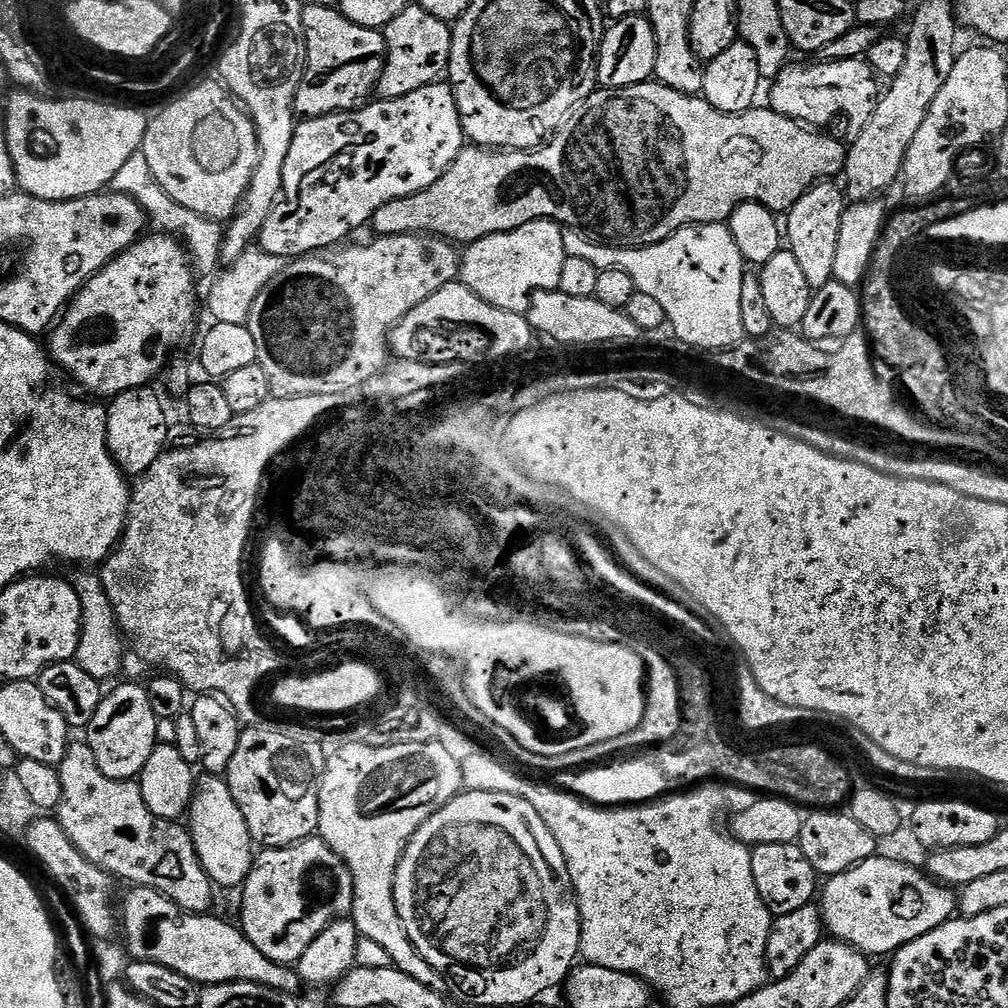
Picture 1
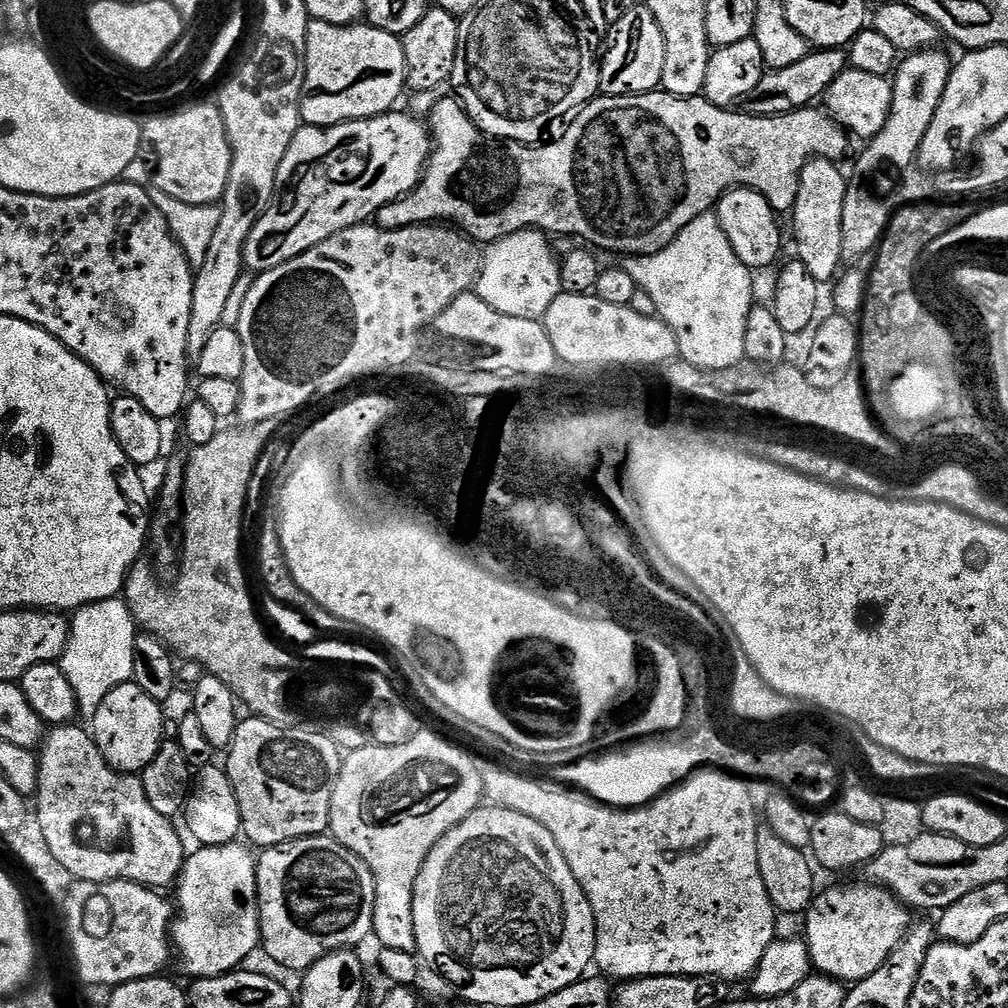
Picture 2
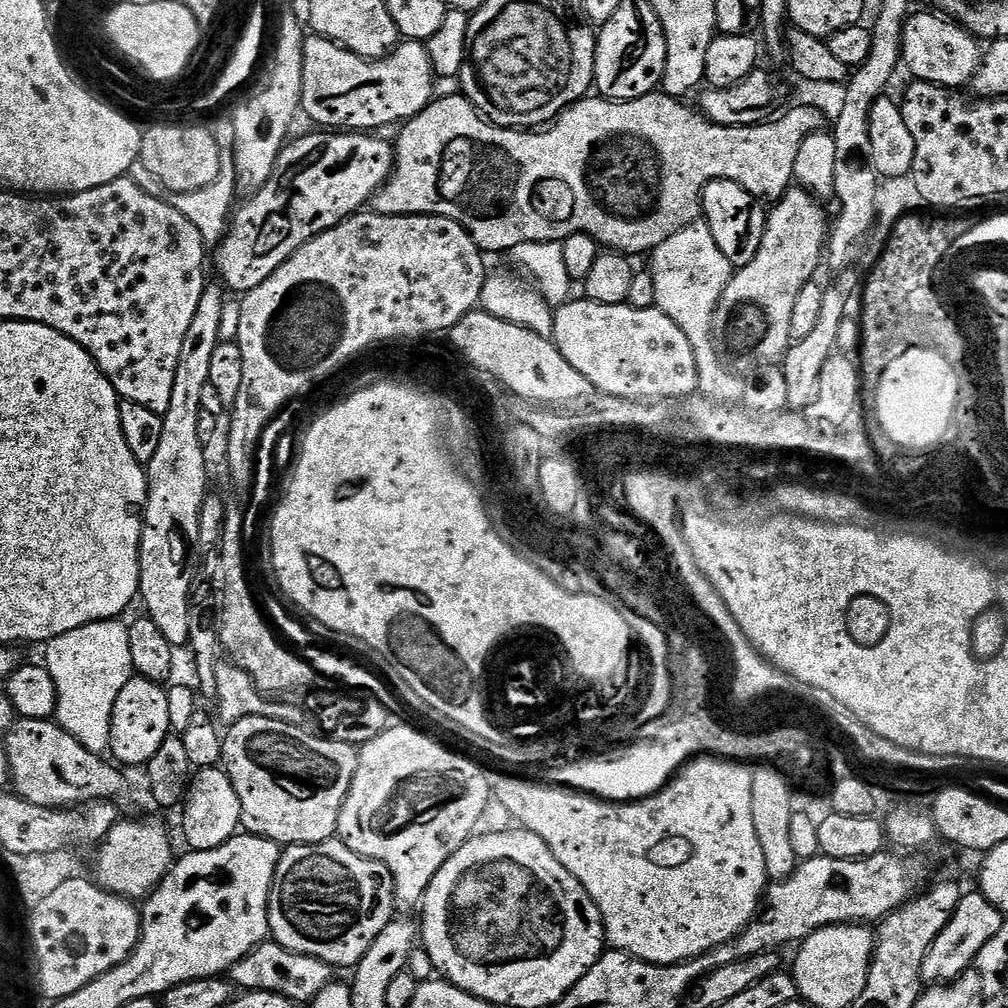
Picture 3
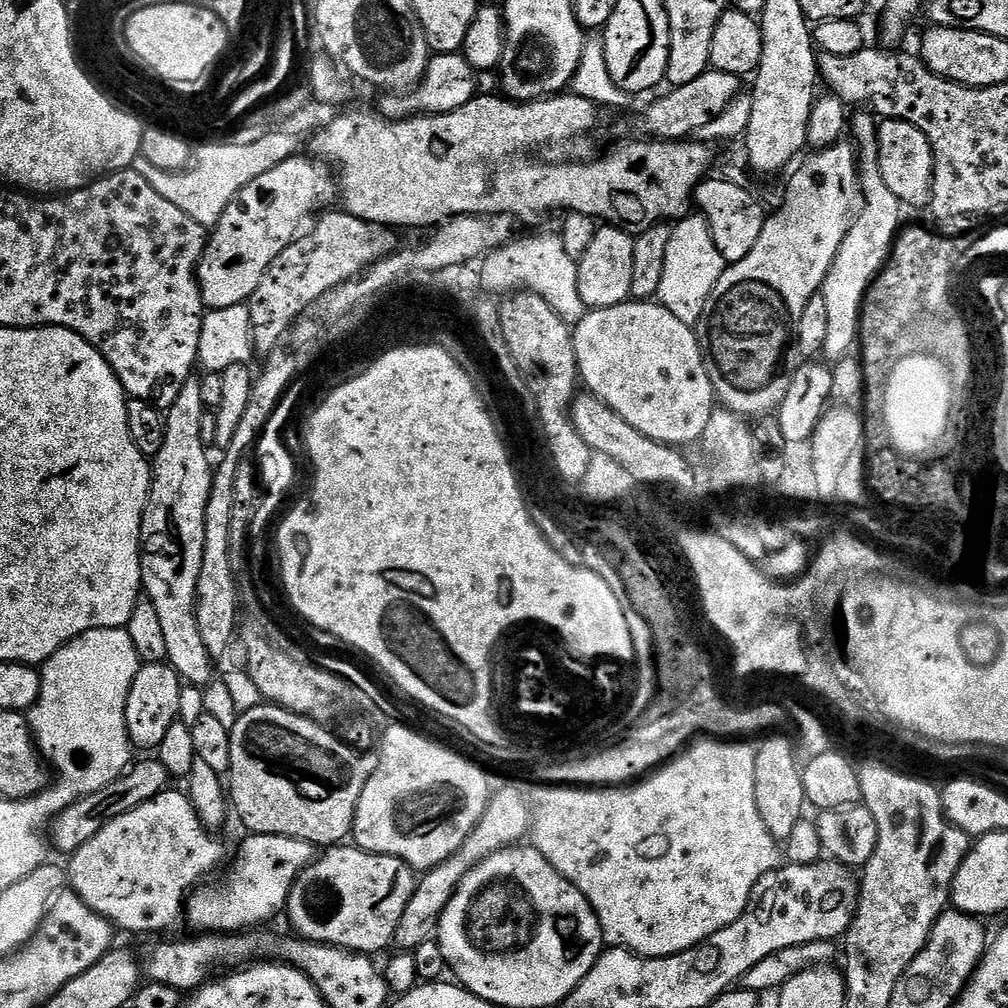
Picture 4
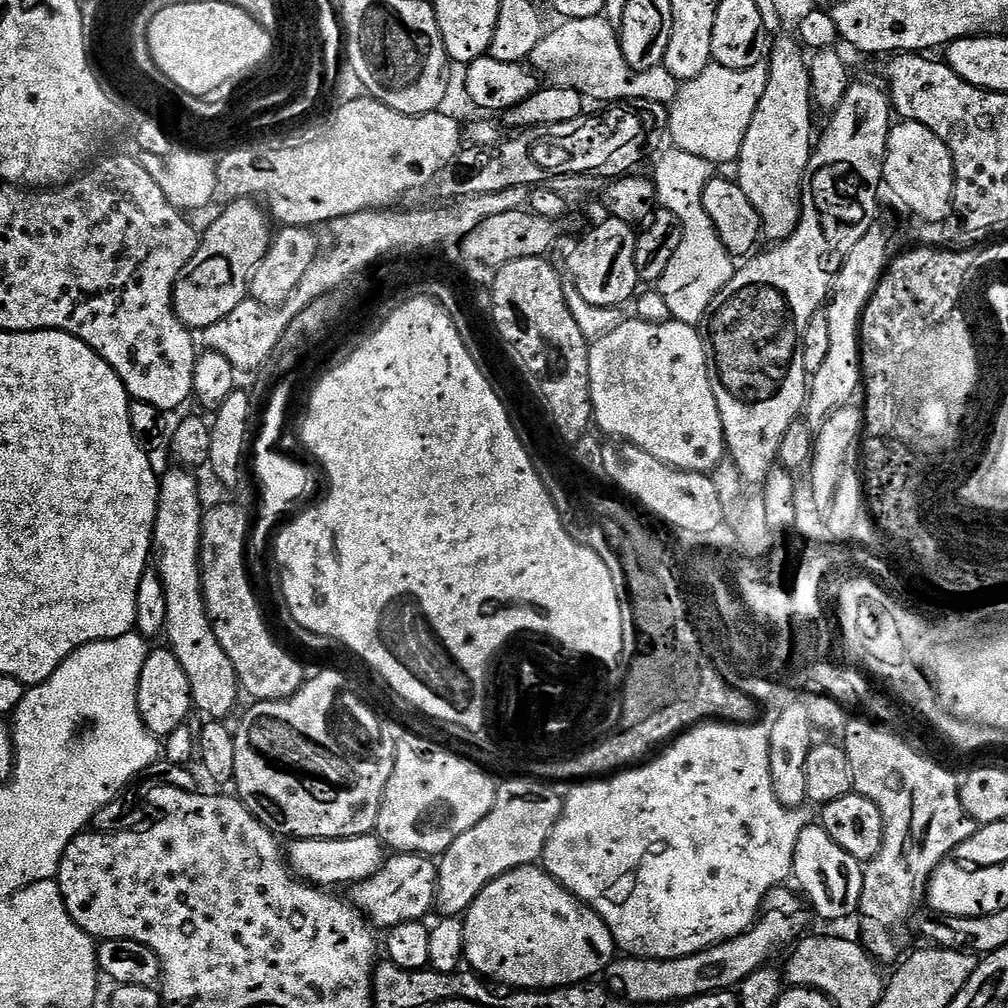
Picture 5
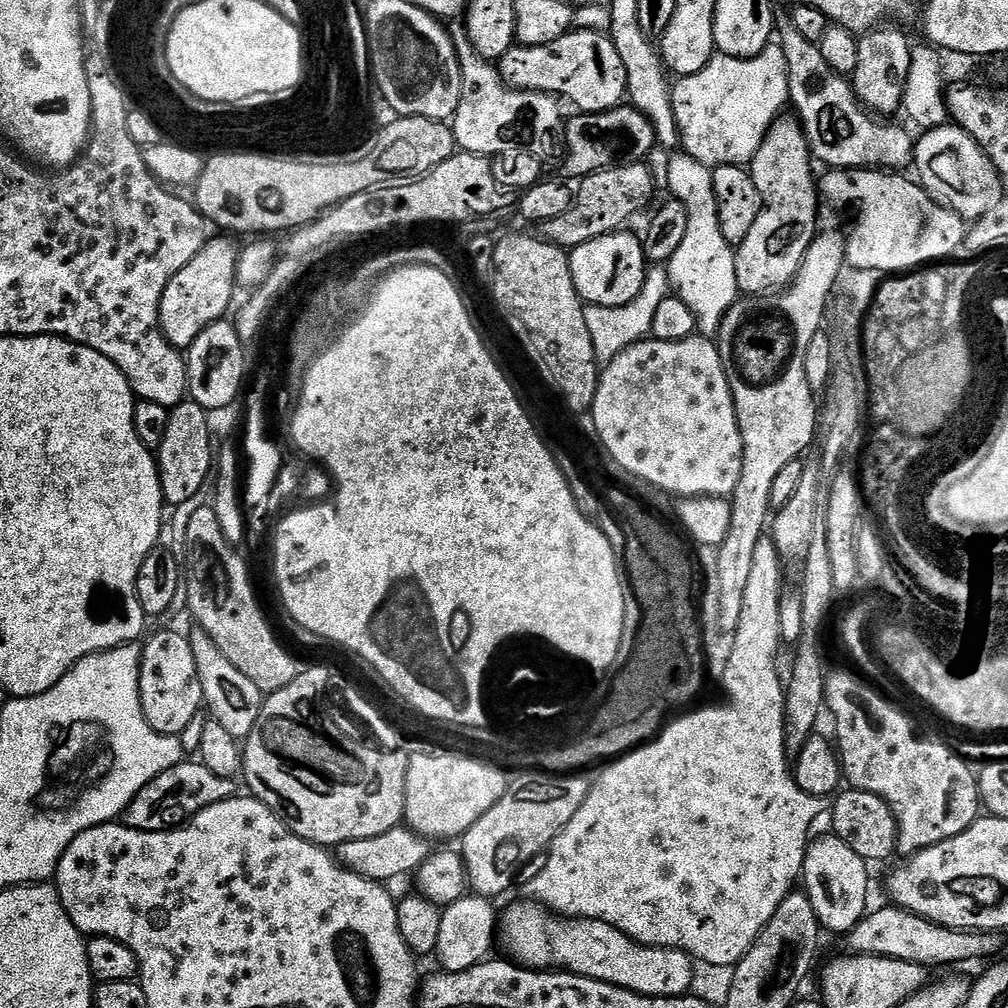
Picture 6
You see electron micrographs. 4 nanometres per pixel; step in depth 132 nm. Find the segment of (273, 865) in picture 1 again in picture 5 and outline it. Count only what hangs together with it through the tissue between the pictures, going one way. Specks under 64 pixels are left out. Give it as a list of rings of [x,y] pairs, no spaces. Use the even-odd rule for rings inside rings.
[[[424,854],[389,855],[373,876],[351,885],[350,903],[365,920],[380,930],[411,920],[423,921],[436,901],[436,865],[435,859]]]

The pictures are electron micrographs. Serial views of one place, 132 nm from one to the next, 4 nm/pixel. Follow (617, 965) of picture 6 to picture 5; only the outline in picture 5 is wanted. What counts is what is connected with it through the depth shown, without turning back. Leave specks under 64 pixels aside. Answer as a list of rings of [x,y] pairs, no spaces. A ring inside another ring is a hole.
[[[540,866],[515,868],[490,881],[476,895],[472,904],[469,905],[468,911],[462,917],[462,939],[464,941],[463,959],[466,961],[467,967],[484,977],[485,980],[503,984],[506,988],[565,988],[571,984],[583,984],[596,978],[599,972],[601,975],[618,952],[616,942],[612,938],[612,932],[604,925],[604,919],[593,908],[589,908],[583,900],[579,900],[575,894],[565,890],[549,872],[545,872]]]

